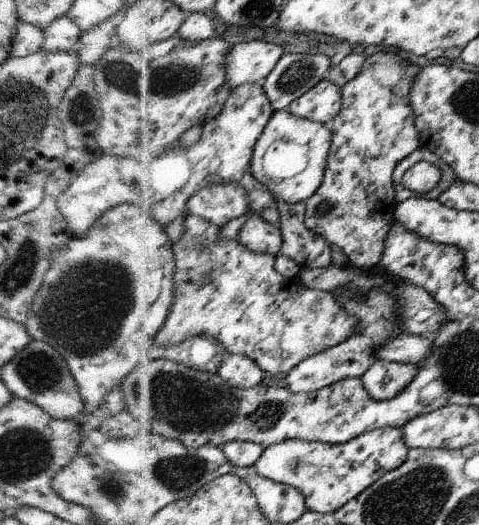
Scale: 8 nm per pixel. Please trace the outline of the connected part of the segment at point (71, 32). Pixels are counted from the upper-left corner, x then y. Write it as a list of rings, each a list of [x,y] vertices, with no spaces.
[[[61,16],[43,31],[42,48],[49,53],[67,52],[82,35],[83,32],[67,16]]]

